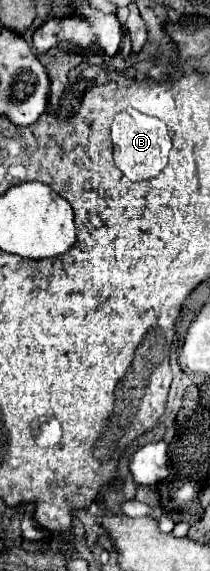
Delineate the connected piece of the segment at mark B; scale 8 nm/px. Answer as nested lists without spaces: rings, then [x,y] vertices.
[[[140,114],[132,120],[114,120],[112,124],[112,142],[114,142],[114,162],[132,182],[154,178],[168,164],[168,152],[172,148],[168,128],[162,120]]]

